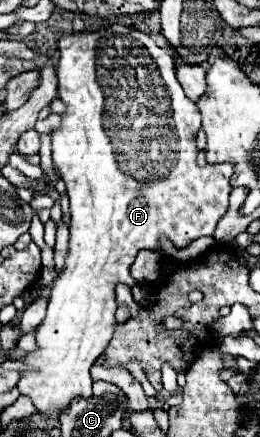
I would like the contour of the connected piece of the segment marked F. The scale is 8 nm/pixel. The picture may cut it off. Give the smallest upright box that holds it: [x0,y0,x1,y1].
[17,24,233,418]

